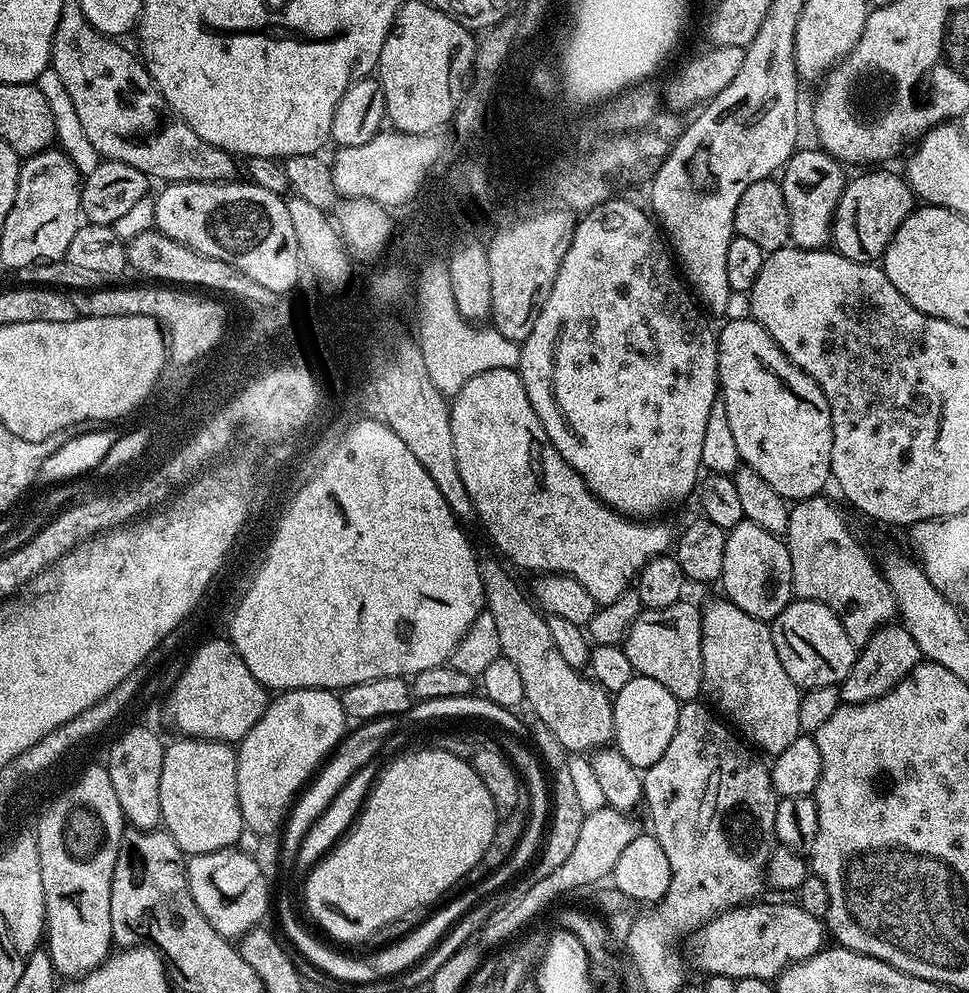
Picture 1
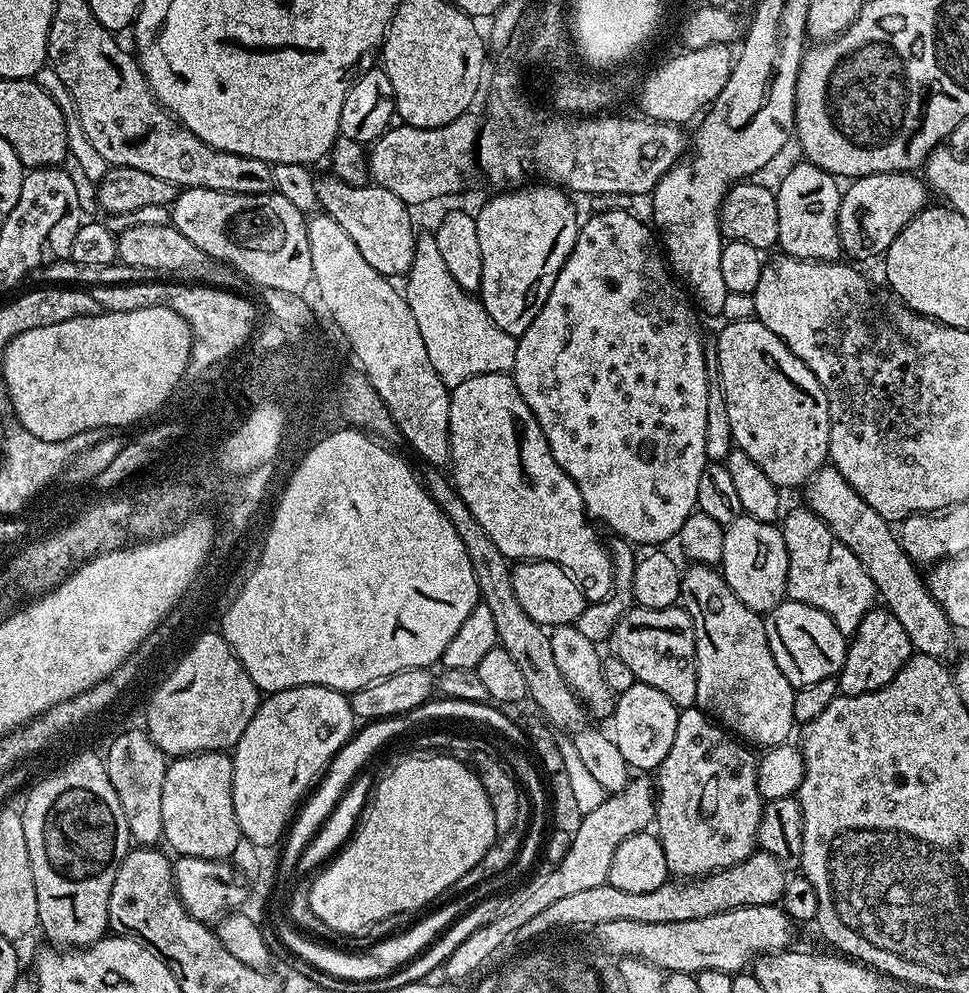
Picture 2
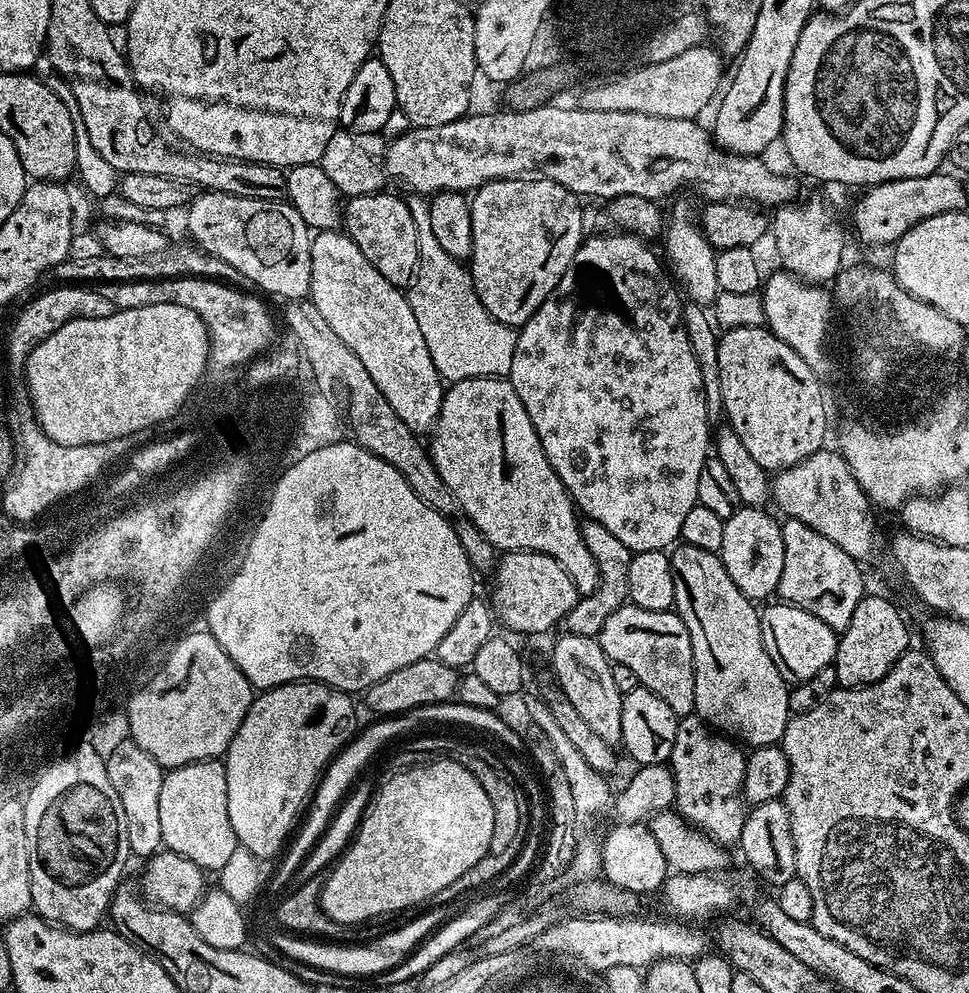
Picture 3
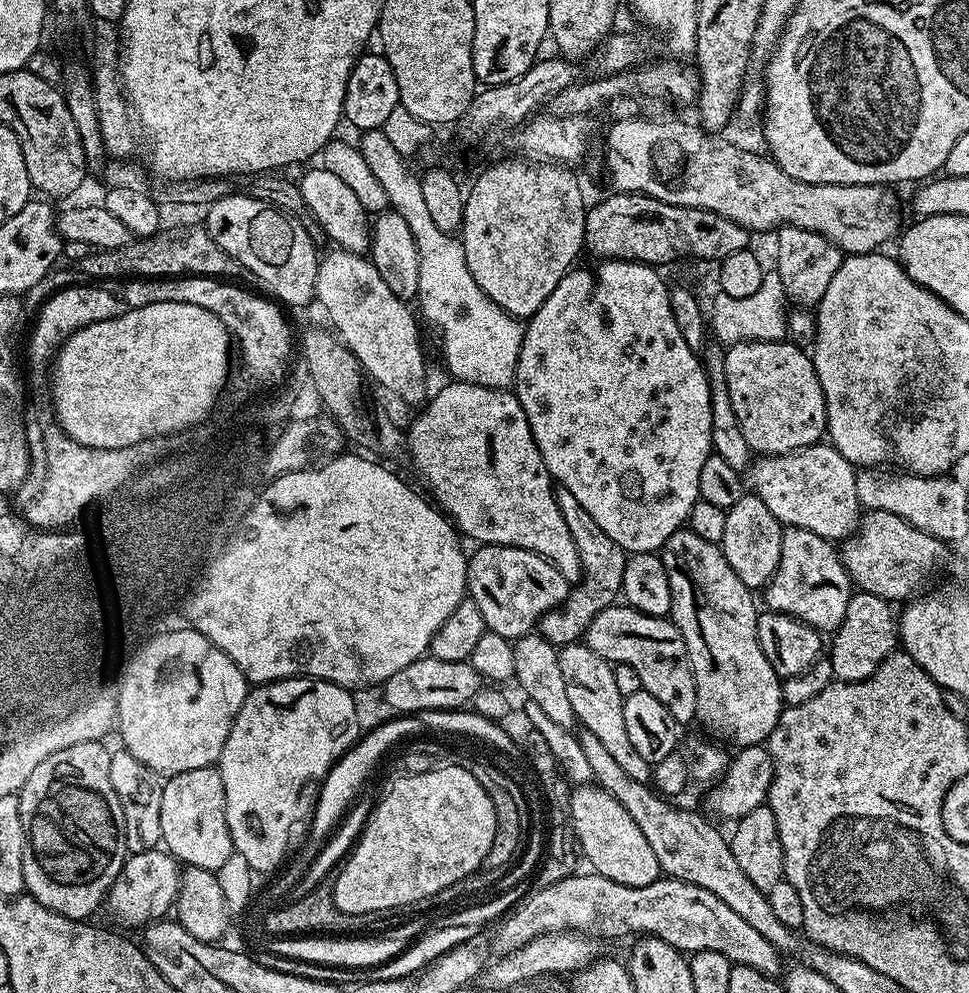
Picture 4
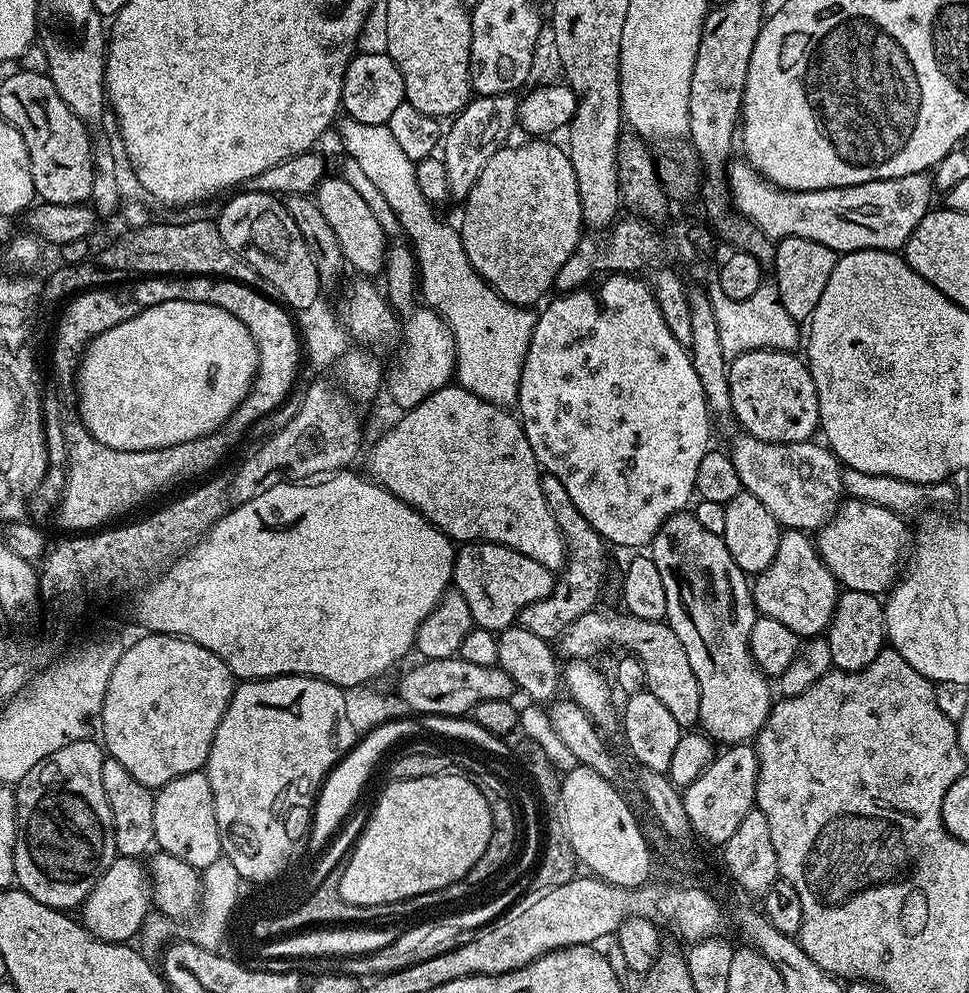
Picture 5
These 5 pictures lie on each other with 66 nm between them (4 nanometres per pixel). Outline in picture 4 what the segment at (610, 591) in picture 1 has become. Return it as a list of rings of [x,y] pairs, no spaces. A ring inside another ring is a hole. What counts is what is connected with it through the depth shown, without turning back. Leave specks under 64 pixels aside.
[[[453,379],[452,384],[445,388],[440,388],[431,393],[430,399],[419,409],[416,421],[412,425],[407,425],[406,439],[408,441],[407,455],[412,456],[412,464],[416,467],[418,475],[424,479],[426,487],[432,491],[431,499],[435,501],[441,512],[456,525],[457,529],[465,537],[476,540],[477,545],[481,544],[501,544],[502,546],[514,546],[522,550],[536,552],[540,556],[545,556],[569,582],[579,581],[580,559],[578,558],[578,546],[574,546],[574,538],[570,534],[570,526],[566,526],[566,518],[562,510],[558,510],[556,501],[556,488],[552,476],[546,470],[546,462],[542,462],[542,454],[534,442],[534,434],[530,430],[530,422],[526,422],[526,414],[518,402],[515,391],[503,388],[487,388],[477,384],[467,384],[465,380]]]

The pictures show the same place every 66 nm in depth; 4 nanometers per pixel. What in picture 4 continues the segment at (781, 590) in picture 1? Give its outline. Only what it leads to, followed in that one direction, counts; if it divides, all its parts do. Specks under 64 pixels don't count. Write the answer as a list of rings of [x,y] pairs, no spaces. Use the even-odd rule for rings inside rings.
[[[746,494],[742,498],[738,498],[738,502],[734,502],[734,506],[727,508],[726,531],[722,533],[722,542],[719,546],[724,552],[726,562],[730,562],[734,574],[738,574],[738,578],[742,578],[746,587],[760,590],[772,581],[774,570],[778,570],[778,558],[782,554],[782,525],[778,522],[778,518],[774,518],[774,514],[770,514],[770,510],[766,510],[766,502],[762,502],[760,496]]]

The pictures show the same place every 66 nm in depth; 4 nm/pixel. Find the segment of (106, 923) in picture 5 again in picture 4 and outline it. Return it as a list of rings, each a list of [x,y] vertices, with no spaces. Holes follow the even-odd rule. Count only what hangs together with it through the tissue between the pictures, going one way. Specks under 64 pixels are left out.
[[[159,847],[133,852],[125,859],[122,870],[116,875],[106,897],[106,909],[121,924],[119,927],[143,929],[145,926],[167,917],[173,911],[180,887],[181,865],[175,856]]]

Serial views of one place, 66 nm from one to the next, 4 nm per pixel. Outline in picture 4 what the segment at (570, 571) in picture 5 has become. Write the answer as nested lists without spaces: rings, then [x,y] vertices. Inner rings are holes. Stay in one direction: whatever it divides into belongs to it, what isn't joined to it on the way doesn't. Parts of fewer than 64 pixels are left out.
[[[562,487],[556,488],[556,501],[558,510],[566,518],[566,526],[570,526],[570,534],[574,538],[574,546],[578,546],[578,558],[580,559],[580,578],[578,583],[569,591],[568,596],[554,610],[550,610],[540,620],[538,634],[546,642],[556,645],[557,649],[564,648],[568,644],[575,644],[583,637],[584,632],[602,614],[602,610],[613,607],[621,595],[622,570],[626,553],[624,549],[582,510],[578,498],[570,494],[570,490]]]

